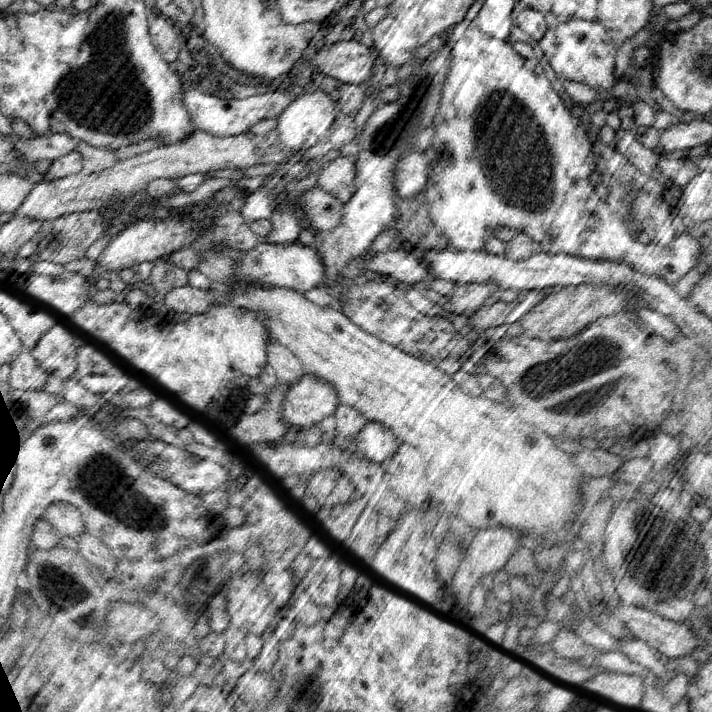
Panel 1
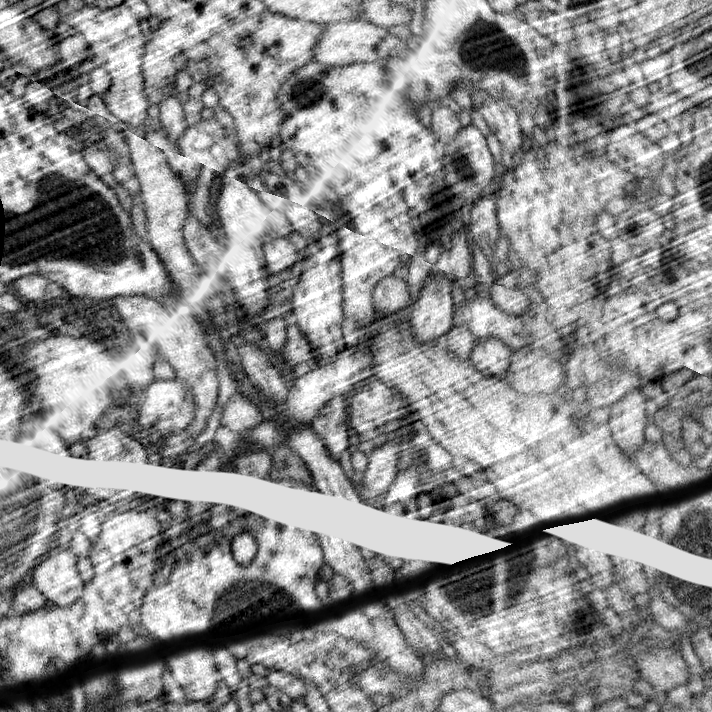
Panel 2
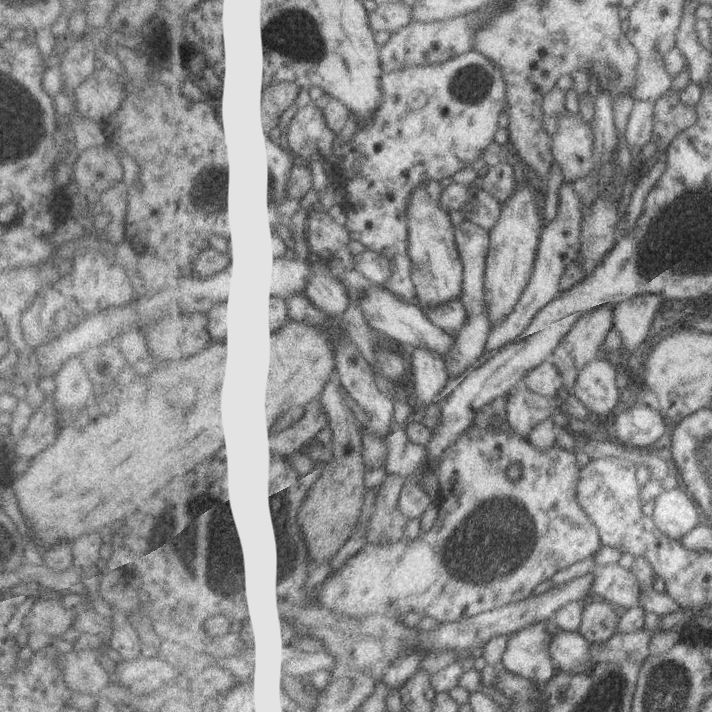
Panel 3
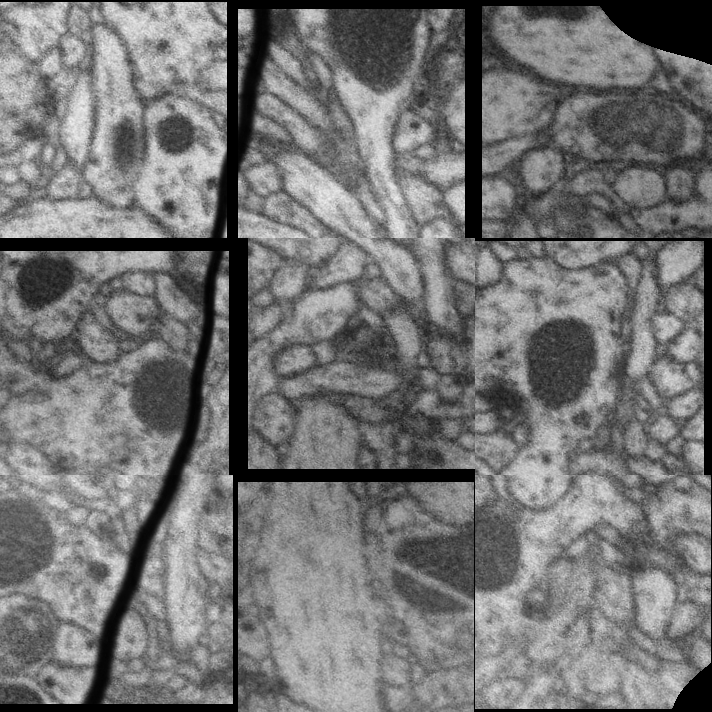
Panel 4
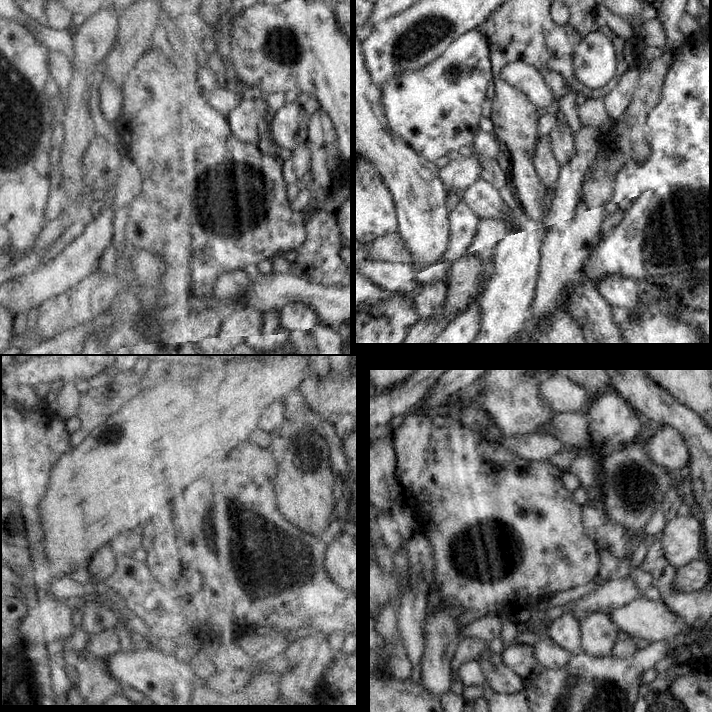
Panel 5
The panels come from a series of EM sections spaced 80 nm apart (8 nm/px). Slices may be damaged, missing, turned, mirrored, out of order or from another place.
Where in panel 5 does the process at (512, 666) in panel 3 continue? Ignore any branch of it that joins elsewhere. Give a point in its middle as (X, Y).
(523, 660)

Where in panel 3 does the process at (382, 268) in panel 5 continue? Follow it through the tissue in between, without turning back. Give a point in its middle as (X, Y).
(452, 316)

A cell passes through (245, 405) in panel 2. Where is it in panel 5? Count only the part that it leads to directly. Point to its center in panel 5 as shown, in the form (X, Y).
(565, 396)

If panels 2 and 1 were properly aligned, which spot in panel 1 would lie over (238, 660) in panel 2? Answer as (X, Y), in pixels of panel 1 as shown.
(589, 105)

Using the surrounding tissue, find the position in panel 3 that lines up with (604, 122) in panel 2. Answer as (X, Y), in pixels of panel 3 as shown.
(129, 67)

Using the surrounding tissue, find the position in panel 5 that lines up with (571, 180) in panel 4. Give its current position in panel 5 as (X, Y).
(666, 479)

